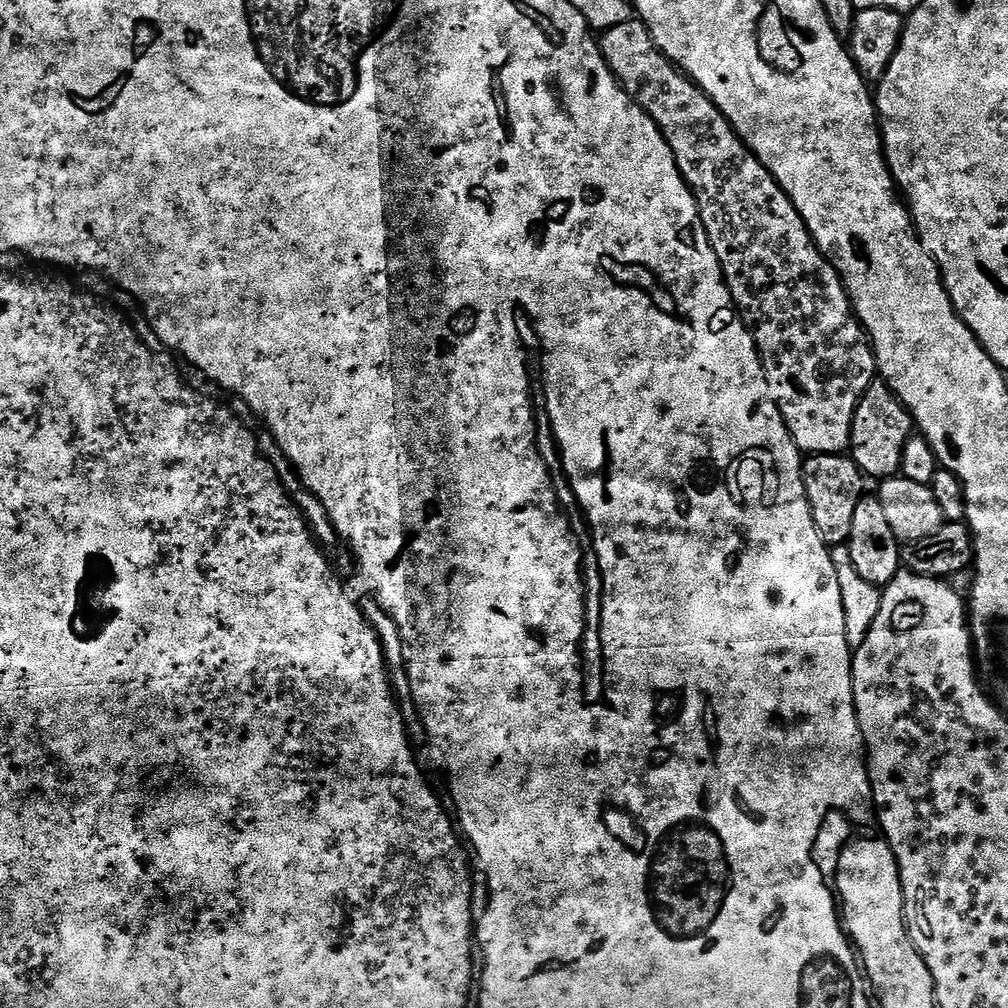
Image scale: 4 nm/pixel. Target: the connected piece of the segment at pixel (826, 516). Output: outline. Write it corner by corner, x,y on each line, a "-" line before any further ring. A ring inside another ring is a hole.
809,455
804,460
804,485
810,502
810,510
814,514
814,526
818,526
818,534
822,534
825,544
835,546
847,544
850,538
850,526
854,523
854,510
858,510
858,502
866,495
866,477
860,467
853,462
851,455
834,456

